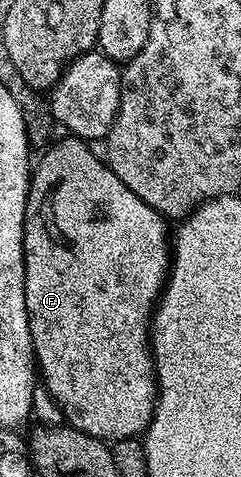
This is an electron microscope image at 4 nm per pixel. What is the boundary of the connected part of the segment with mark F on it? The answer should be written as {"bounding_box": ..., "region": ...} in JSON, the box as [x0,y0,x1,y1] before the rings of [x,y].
{"bounding_box":[23,134,172,442],"region":[[[71,134],[68,140],[56,139],[44,151],[44,156],[38,157],[31,174],[31,189],[27,195],[25,210],[25,226],[23,227],[23,261],[25,262],[25,302],[31,327],[31,344],[35,348],[35,362],[41,383],[55,399],[57,406],[63,411],[64,421],[70,427],[81,430],[90,436],[96,436],[104,442],[114,442],[121,439],[138,437],[146,433],[151,415],[155,413],[155,397],[157,381],[155,379],[155,359],[151,356],[149,343],[149,325],[152,315],[159,303],[164,284],[167,283],[167,273],[171,266],[172,249],[169,247],[168,221],[153,206],[141,202],[117,174],[91,153],[92,145],[86,140],[80,140],[78,135]]]}

